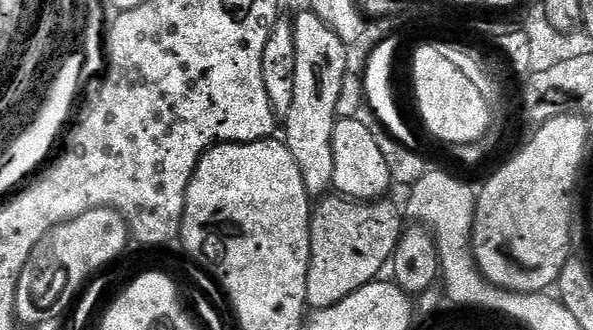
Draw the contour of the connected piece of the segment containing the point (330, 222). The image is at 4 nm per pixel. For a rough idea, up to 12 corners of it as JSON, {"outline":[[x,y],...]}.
{"outline":[[387,199],[314,206],[312,310],[376,280],[405,228]]}

